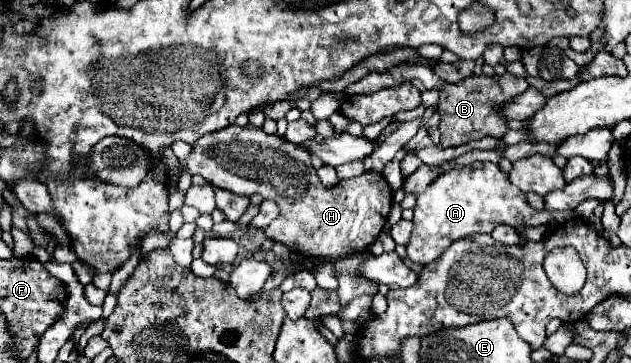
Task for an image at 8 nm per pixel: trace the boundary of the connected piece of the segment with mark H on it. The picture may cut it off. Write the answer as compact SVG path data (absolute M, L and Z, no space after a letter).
M231 124L201 136L191 146L187 160L179 162L179 172L183 170L191 176L203 176L215 188L243 196L261 194L263 198L275 200L281 212L273 224L265 228L265 236L307 258L343 258L365 252L381 234L391 210L393 192L379 172L363 172L357 178L341 180L337 186L325 188L307 152L255 126L241 128Z

